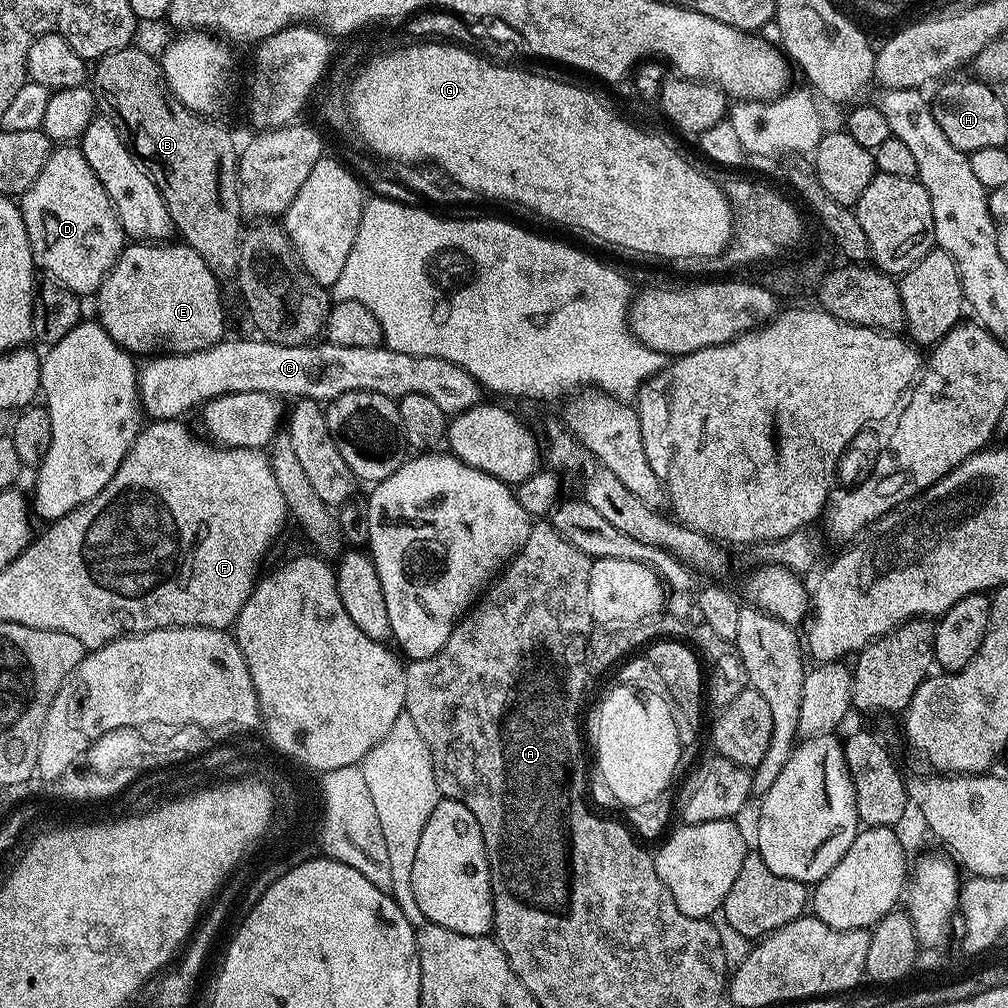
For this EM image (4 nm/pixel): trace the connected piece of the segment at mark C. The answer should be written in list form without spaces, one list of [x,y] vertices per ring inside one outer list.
[[[219,340],[214,346],[197,352],[181,352],[158,356],[149,364],[141,363],[138,368],[138,395],[140,406],[149,412],[152,420],[179,420],[187,417],[191,408],[199,409],[208,401],[220,395],[238,394],[240,391],[268,392],[281,398],[307,398],[321,402],[337,400],[347,392],[366,390],[383,396],[399,398],[406,394],[426,394],[448,417],[457,416],[459,412],[470,410],[481,403],[482,389],[479,382],[466,370],[454,366],[440,358],[426,358],[414,354],[402,354],[390,350],[387,346],[363,348],[362,346],[338,346],[327,342],[313,342],[302,346],[282,346],[271,344],[269,340]]]

